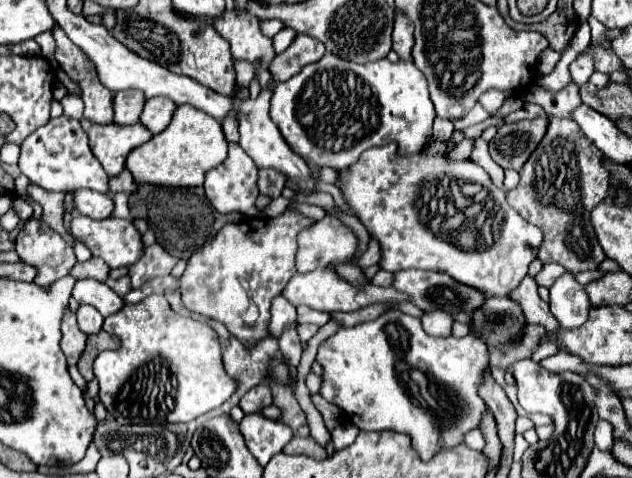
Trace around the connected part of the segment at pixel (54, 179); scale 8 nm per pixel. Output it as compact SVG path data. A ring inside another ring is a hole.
M59 116L49 120L45 126L37 128L37 132L29 134L23 140L19 168L31 180L31 184L37 184L51 192L73 192L79 188L109 192L107 186L109 176L103 170L101 162L89 150L85 130L81 128L79 120L69 116Z

